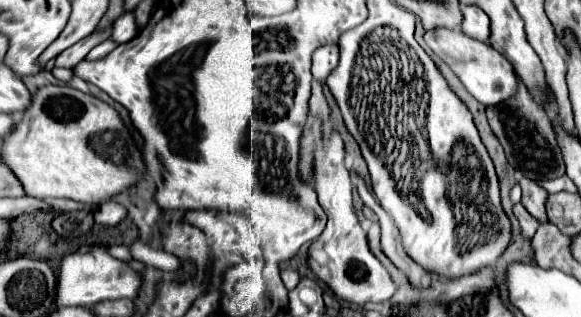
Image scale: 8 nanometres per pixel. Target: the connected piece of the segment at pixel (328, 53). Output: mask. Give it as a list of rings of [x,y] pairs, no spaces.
[[[321,46],[313,52],[313,60],[311,60],[311,72],[313,72],[313,80],[323,82],[329,72],[337,66],[339,62],[339,48],[337,46]]]

